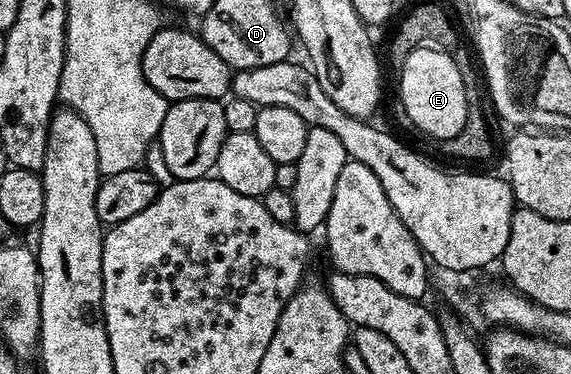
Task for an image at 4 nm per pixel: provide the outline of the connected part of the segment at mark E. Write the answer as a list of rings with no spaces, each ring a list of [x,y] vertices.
[[[419,47],[398,68],[401,110],[409,113],[409,121],[432,141],[452,139],[461,133],[467,120],[467,87],[463,84],[463,71],[446,50],[437,47]]]

